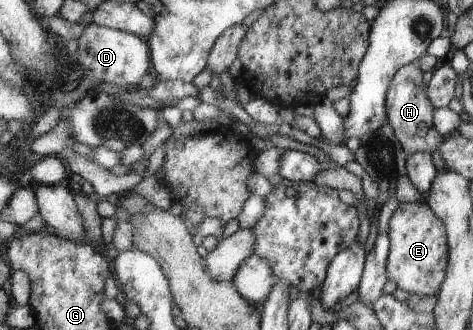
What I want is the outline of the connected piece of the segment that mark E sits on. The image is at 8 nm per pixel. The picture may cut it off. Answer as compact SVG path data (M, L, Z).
M422 201L400 203L389 222L390 252L386 263L389 280L410 294L437 295L448 266L447 232L443 222Z

